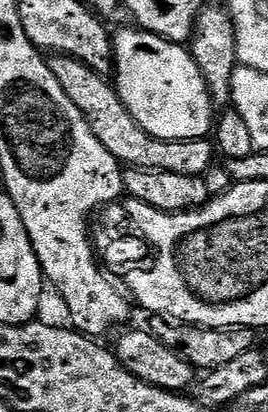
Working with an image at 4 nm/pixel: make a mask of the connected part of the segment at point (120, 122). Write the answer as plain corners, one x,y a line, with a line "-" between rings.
51,56
48,64
52,75
56,75
56,83
60,83
60,88
64,90
64,95
68,95
72,104
80,108
80,115
84,115
88,127
92,127
92,135
96,135
100,144
123,166
132,169
158,169
162,173
172,175
205,177
206,172
215,164
216,149
206,137
165,141
148,135
148,131
144,131
140,123
132,119
128,107
124,107
120,99
117,88
111,82
109,85
103,74
92,71
87,65
72,61
69,57

